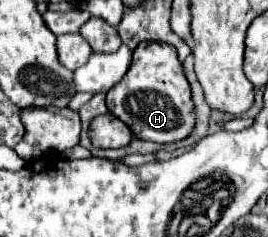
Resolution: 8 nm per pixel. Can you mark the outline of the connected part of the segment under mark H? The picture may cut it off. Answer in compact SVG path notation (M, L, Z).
M165 42L139 44L137 50L133 52L133 62L129 66L129 72L125 74L125 78L119 84L115 84L107 92L107 108L109 108L109 112L113 112L113 116L121 118L129 128L133 128L133 134L139 140L171 144L171 142L189 138L195 128L195 104L191 100L191 86L185 78L183 64L177 58L177 50Z

